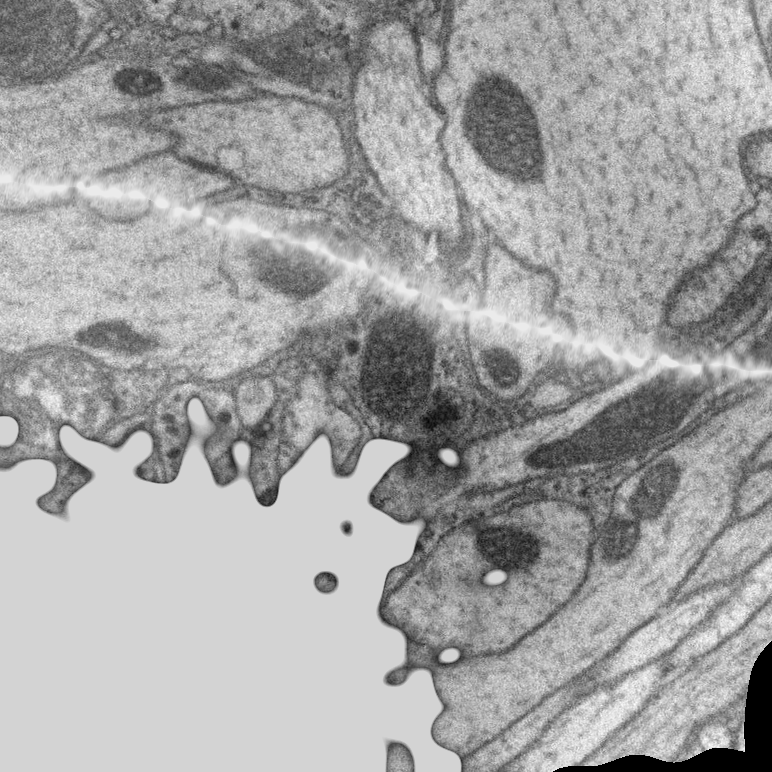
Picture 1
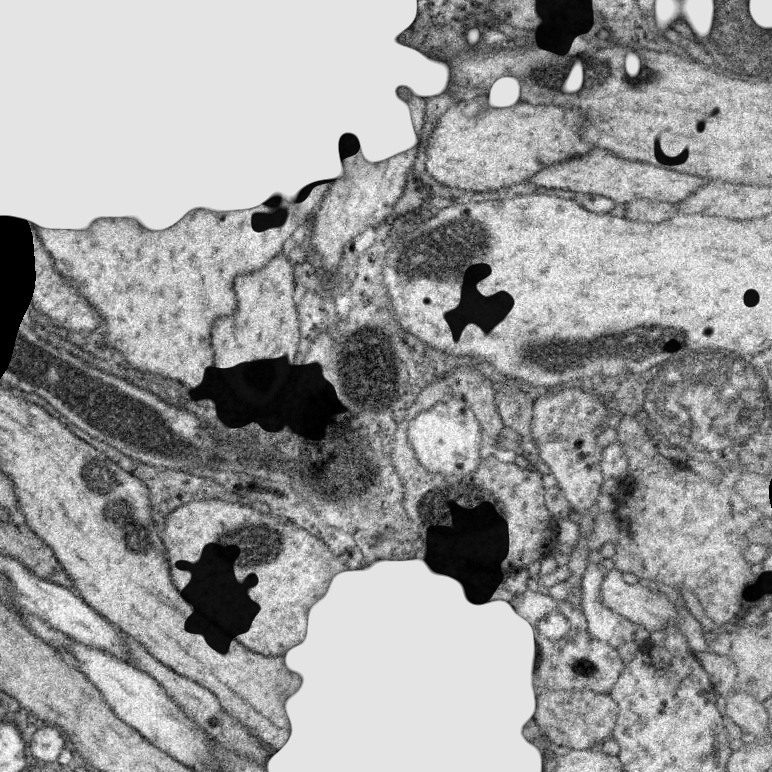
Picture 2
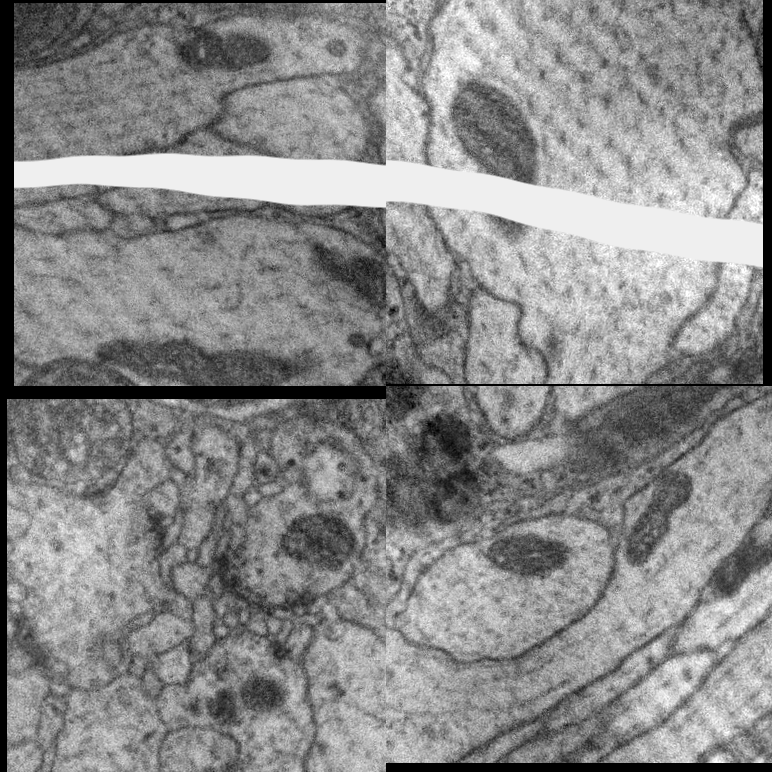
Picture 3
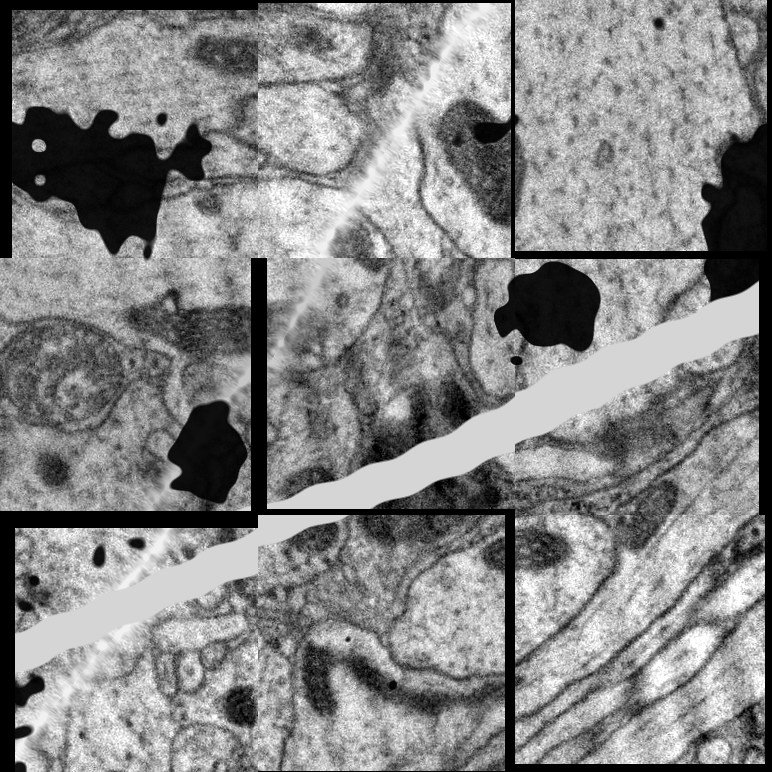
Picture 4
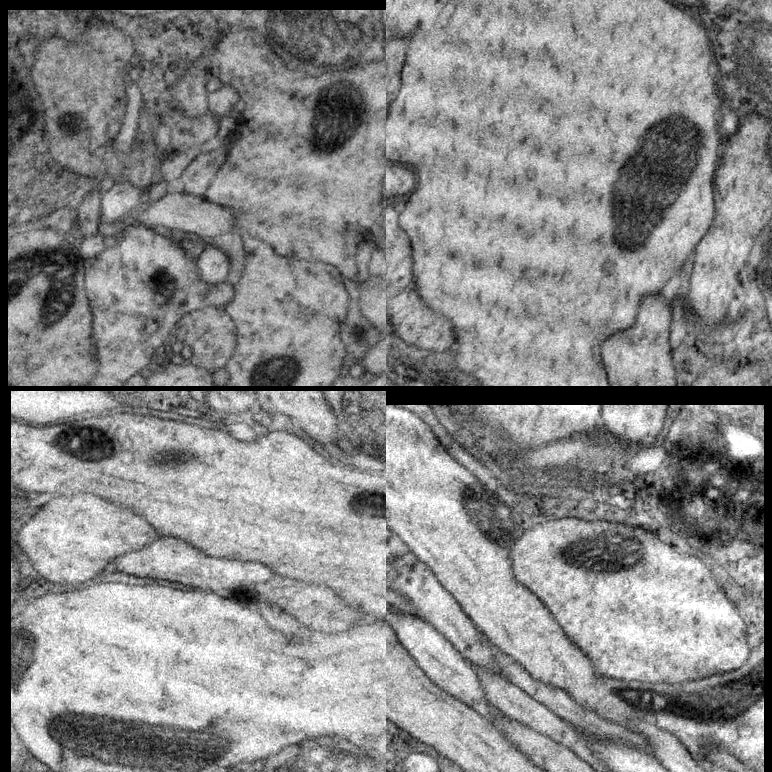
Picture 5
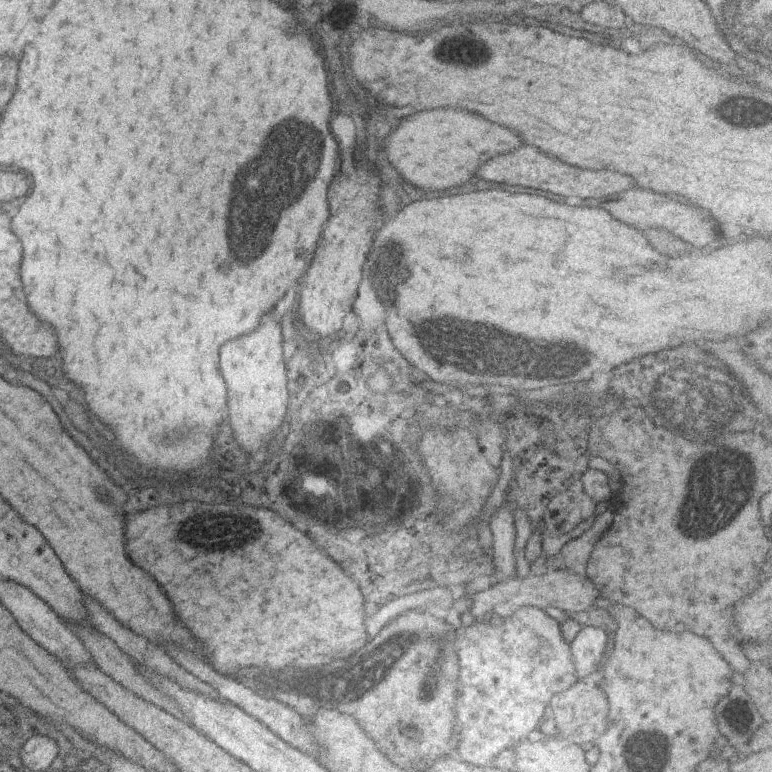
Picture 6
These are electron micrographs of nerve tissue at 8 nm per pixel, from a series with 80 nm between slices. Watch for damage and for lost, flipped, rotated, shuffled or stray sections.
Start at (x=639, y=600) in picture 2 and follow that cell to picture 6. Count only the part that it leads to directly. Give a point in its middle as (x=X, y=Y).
(x=563, y=589)

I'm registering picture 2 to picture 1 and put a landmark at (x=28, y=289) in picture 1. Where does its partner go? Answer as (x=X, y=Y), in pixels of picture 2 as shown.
(x=734, y=291)

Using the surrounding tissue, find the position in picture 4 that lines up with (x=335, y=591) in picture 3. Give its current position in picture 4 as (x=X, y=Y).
(x=321, y=581)

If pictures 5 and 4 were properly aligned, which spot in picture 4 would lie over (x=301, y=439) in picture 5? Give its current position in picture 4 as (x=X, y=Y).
(x=100, y=22)

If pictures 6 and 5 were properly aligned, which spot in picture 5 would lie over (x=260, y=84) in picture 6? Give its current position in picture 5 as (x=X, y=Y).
(x=646, y=84)

